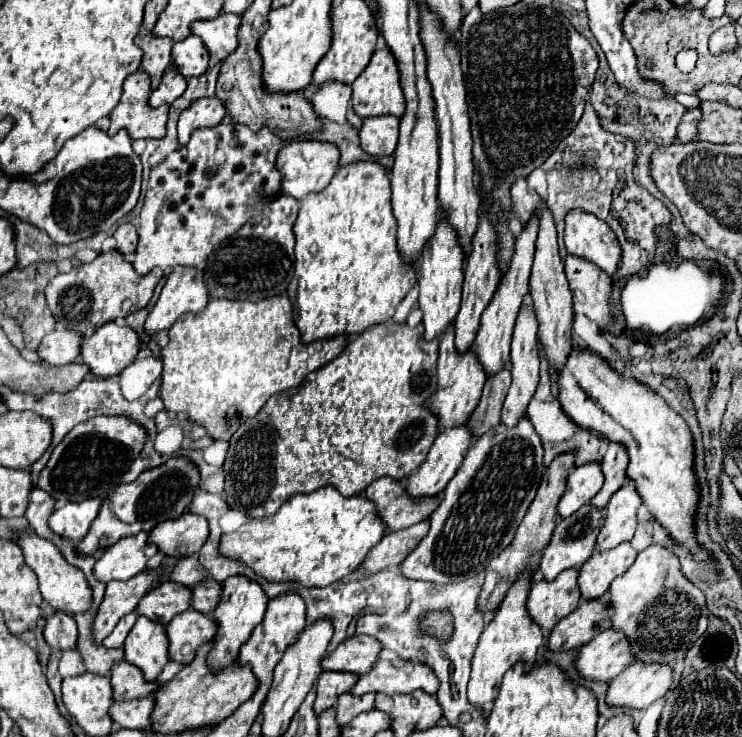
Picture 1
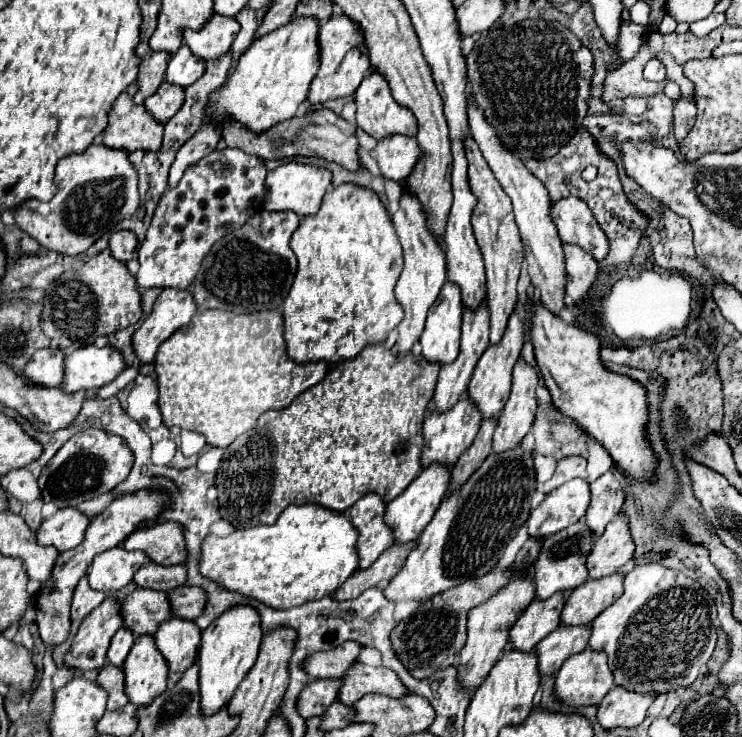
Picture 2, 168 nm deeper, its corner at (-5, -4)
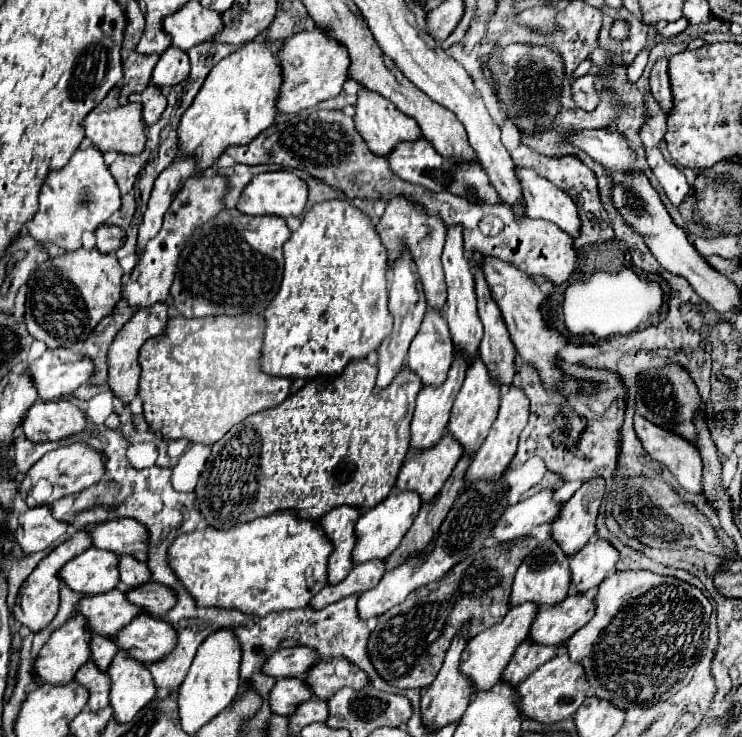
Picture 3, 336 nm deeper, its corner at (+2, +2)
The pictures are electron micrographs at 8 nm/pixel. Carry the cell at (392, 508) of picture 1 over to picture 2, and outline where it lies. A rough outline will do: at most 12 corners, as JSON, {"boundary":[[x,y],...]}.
{"boundary":[[364,495],[352,505],[358,569],[394,545],[386,503]]}

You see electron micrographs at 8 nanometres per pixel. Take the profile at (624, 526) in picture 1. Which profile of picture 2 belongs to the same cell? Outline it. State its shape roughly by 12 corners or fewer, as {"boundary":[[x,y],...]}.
{"boundary":[[620,513],[596,537],[588,575],[600,579],[634,555],[628,517]]}

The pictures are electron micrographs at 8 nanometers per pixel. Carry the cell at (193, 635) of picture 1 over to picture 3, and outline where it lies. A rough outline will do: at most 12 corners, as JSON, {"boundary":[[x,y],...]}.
{"boundary":[[137,613],[111,639],[151,665],[173,649],[177,633],[163,619]]}

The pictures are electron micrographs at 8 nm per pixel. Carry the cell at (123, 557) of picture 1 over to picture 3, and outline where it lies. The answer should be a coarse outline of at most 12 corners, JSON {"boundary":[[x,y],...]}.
{"boundary":[[85,549],[61,567],[75,593],[119,585],[115,553]]}

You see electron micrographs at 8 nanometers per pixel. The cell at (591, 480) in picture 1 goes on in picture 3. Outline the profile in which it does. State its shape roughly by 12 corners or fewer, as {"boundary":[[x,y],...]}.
{"boundary":[[553,491],[507,507],[493,527],[499,543],[551,523],[561,503]]}

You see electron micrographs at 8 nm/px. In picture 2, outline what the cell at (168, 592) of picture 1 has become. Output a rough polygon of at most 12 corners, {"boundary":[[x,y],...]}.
{"boundary":[[136,589],[122,603],[134,637],[152,635],[172,605],[162,591]]}

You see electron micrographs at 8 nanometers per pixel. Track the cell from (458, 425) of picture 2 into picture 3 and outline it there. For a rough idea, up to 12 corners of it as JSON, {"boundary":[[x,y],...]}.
{"boundary":[[445,433],[407,455],[395,487],[433,501],[453,473],[461,445]]}

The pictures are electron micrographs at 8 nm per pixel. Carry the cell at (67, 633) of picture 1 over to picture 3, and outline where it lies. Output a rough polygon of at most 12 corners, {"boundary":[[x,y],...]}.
{"boundary":[[77,531],[19,589],[13,617],[33,633],[55,617],[65,561],[91,547]]}

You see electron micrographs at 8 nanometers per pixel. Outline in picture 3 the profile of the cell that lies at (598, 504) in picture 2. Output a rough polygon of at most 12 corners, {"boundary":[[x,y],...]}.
{"boundary":[[591,479],[551,523],[571,557],[595,535],[605,481]]}

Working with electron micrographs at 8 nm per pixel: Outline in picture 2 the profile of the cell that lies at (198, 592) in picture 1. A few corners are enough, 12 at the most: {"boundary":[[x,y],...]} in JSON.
{"boundary":[[182,585],[168,593],[172,613],[198,619],[208,597],[202,587]]}

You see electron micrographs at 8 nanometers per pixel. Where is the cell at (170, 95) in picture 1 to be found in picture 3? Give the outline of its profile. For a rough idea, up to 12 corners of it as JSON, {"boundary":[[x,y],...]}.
{"boundary":[[149,85],[129,101],[143,105],[145,125],[153,125],[165,111],[165,95]]}

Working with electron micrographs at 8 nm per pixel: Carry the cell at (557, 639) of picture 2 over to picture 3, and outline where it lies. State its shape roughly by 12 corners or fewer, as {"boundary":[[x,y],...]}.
{"boundary":[[523,641],[513,653],[503,683],[519,685],[549,661],[559,647]]}

